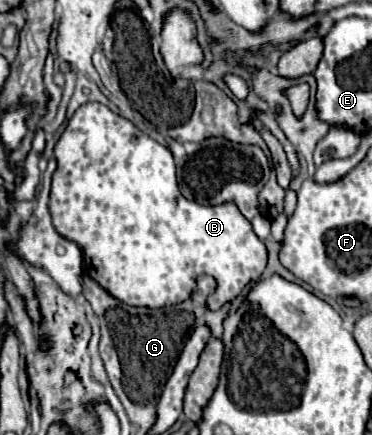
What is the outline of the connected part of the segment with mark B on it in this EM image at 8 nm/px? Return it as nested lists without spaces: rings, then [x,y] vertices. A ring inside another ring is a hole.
[[[85,103],[81,105],[73,117],[67,121],[67,127],[63,131],[63,135],[59,137],[57,145],[55,145],[55,157],[57,157],[57,169],[53,173],[53,181],[51,181],[51,217],[53,217],[53,225],[55,229],[75,241],[81,251],[83,257],[89,261],[91,269],[87,269],[87,273],[115,299],[119,299],[125,305],[133,305],[133,307],[151,307],[151,309],[159,309],[165,305],[175,305],[181,303],[185,299],[191,297],[197,277],[207,273],[213,275],[217,281],[217,291],[213,293],[213,311],[221,309],[225,303],[229,303],[233,297],[237,297],[251,281],[259,279],[265,265],[267,265],[267,249],[263,245],[263,241],[255,235],[251,223],[241,215],[241,211],[235,207],[235,203],[223,203],[223,205],[215,205],[215,207],[205,207],[199,205],[195,201],[187,201],[177,187],[177,179],[175,179],[175,163],[173,163],[173,155],[169,149],[165,149],[161,143],[157,143],[155,139],[151,139],[147,133],[139,131],[131,121],[127,121],[125,117],[113,113],[107,105],[101,103]]]

